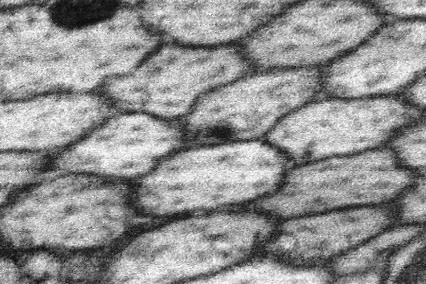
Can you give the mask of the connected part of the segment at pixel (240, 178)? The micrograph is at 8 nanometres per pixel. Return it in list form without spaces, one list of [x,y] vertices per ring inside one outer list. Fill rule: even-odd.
[[[259,139],[180,150],[164,156],[148,176],[136,178],[132,204],[140,212],[156,216],[244,204],[276,192],[294,164],[296,162],[276,146]],[[150,194],[152,202],[162,204],[150,204]]]

